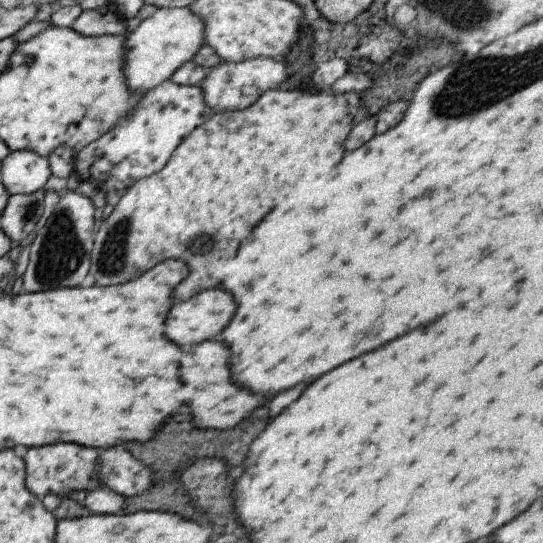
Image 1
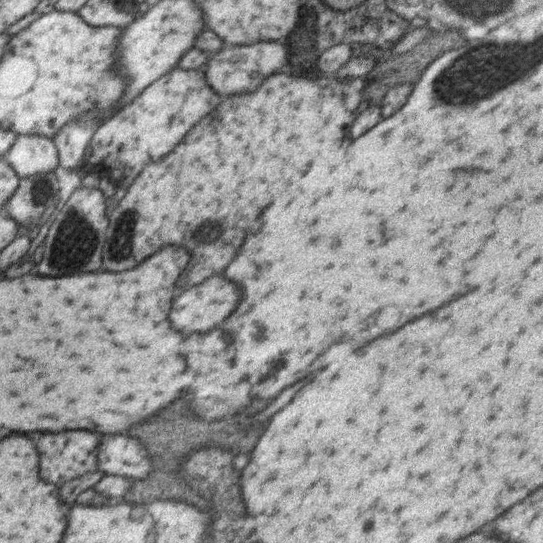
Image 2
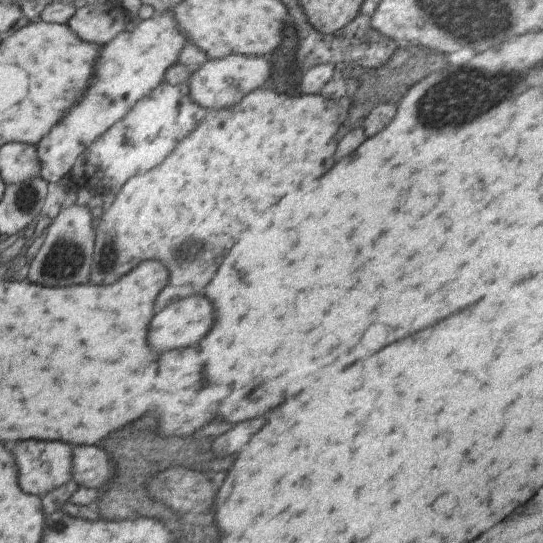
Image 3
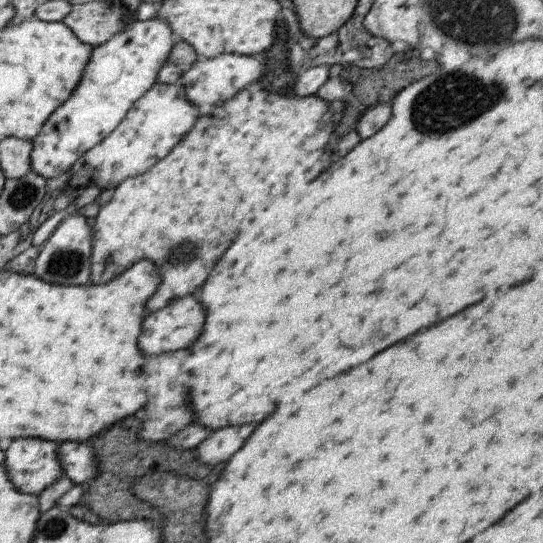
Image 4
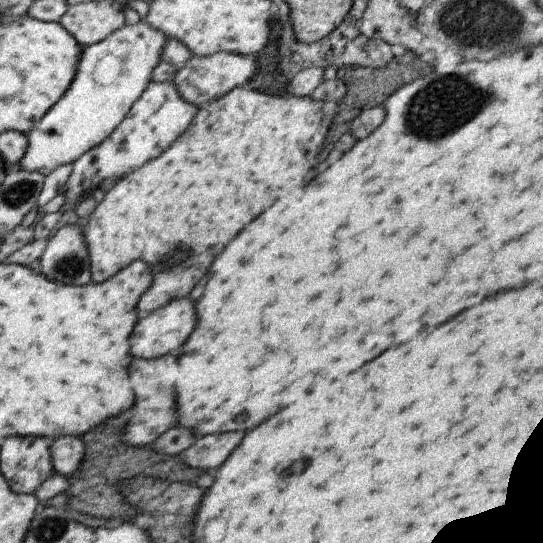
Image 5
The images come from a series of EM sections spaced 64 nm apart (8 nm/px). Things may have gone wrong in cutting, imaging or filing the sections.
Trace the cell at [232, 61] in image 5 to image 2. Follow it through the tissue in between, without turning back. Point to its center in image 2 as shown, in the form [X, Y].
[239, 70]

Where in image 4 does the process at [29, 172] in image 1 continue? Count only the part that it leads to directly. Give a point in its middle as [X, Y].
[13, 155]

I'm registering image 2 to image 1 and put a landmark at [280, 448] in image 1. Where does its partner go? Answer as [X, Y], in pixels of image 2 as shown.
[296, 432]

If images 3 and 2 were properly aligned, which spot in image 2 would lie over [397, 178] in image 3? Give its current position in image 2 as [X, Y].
[409, 160]

